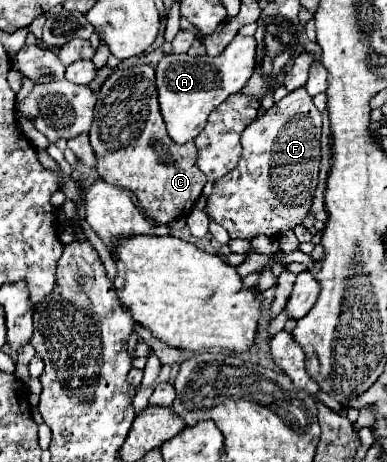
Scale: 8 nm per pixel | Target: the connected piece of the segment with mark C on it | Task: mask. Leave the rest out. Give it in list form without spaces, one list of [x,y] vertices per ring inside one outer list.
[[[118,65],[114,73],[108,77],[108,81],[102,85],[102,89],[98,91],[98,105],[94,109],[94,125],[90,129],[90,143],[96,155],[98,175],[110,185],[128,187],[152,219],[170,223],[190,213],[190,209],[194,207],[208,179],[196,165],[198,161],[196,145],[192,141],[178,145],[168,137],[164,119],[160,115],[158,91],[154,81],[156,77],[150,65],[132,65],[132,67]]]

